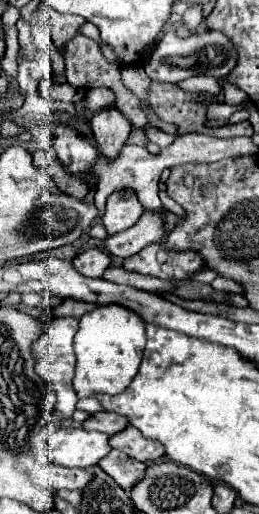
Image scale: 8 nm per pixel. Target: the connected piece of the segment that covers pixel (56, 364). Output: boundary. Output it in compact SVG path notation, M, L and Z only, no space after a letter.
M51 318L45 324L43 334L39 340L33 344L33 352L37 354L37 372L41 378L53 384L53 390L57 394L57 404L55 404L55 414L59 418L69 418L72 415L74 421L82 423L90 414L82 410L75 410L77 394L73 390L73 374L75 374L75 352L73 352L73 336L77 332L77 318Z

